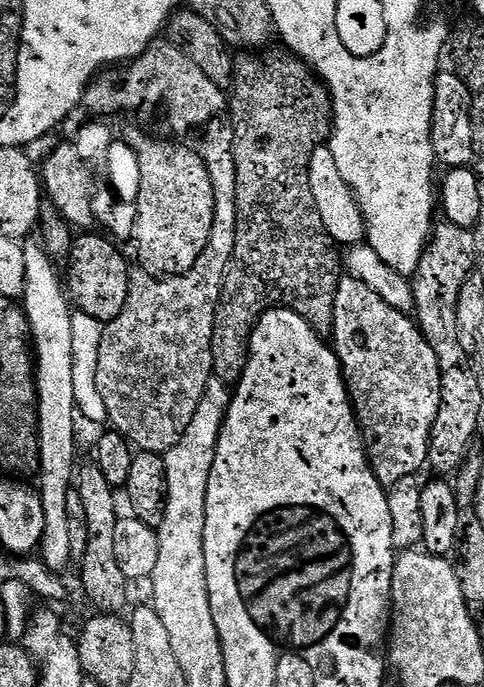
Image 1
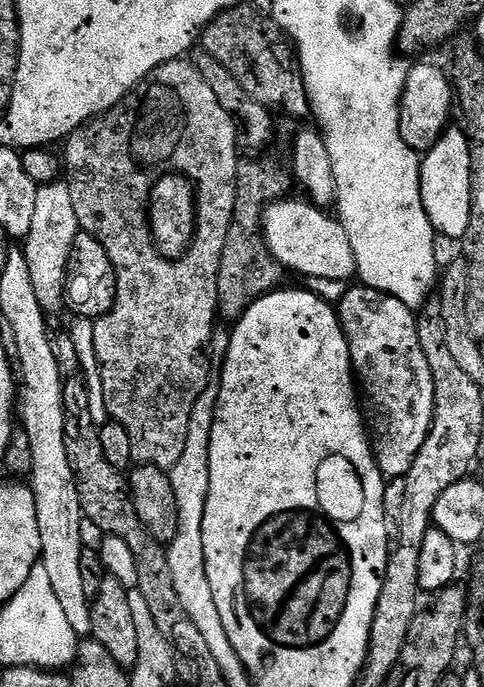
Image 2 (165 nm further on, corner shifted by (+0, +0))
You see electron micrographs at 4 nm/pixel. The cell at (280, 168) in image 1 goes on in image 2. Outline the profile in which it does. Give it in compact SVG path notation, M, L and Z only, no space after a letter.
M245 159L236 172L234 218L230 222L230 234L226 234L226 246L222 246L222 262L218 270L218 316L221 321L239 320L254 301L267 292L277 291L281 287L280 279L286 276L286 269L270 254L262 235L265 207L289 195L290 172L285 165L284 168L268 160Z

